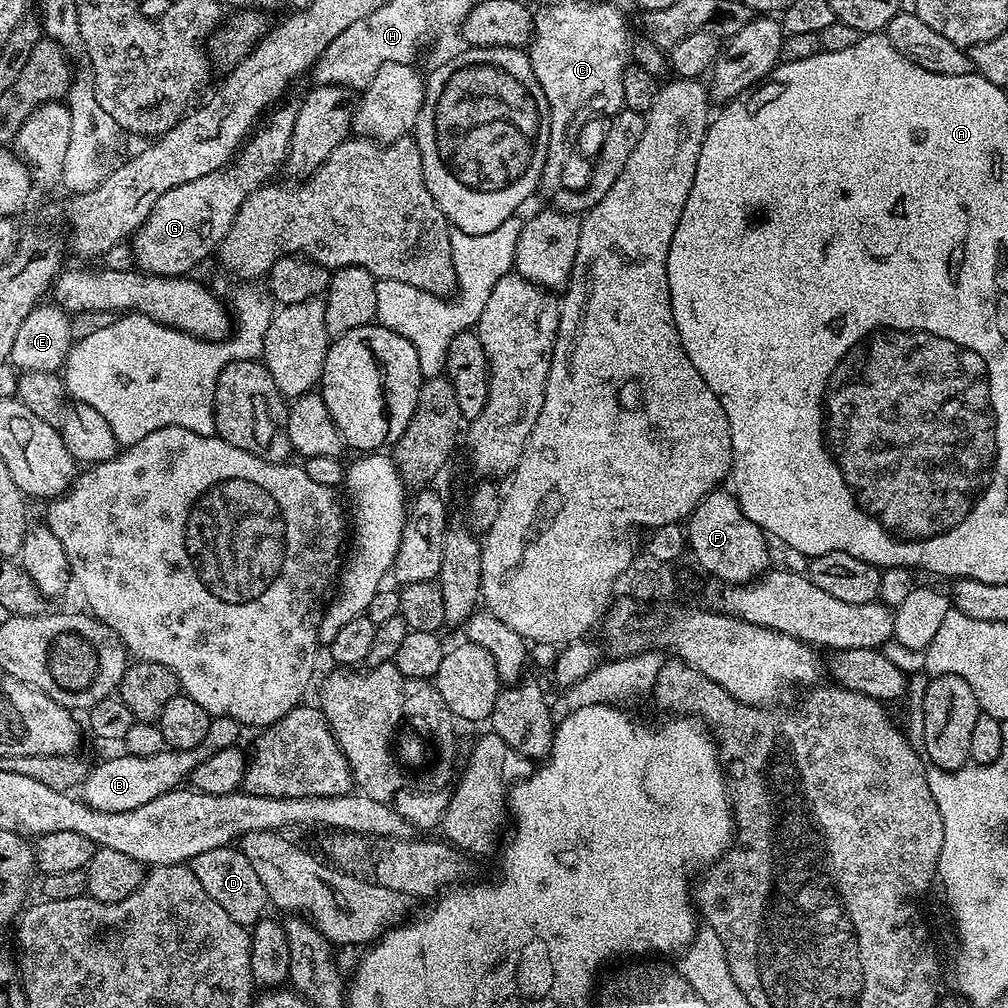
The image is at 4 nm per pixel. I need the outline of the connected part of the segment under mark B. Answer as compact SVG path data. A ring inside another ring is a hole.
M213 716L209 719L206 735L198 746L187 749L164 749L161 754L145 758L137 755L119 754L113 760L104 760L96 769L89 771L79 785L78 792L84 803L94 810L102 810L106 814L121 813L144 806L146 802L173 788L179 787L192 775L192 771L210 758L218 750L224 750L237 745L240 740L242 726L229 716ZM184 779L184 780L183 780Z

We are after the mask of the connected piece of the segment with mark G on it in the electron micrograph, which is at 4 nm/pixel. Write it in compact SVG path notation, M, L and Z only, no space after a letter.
M295 107L280 109L268 124L251 135L247 144L239 149L231 166L166 190L166 194L154 202L154 208L144 224L131 237L135 267L153 276L182 276L191 273L191 268L202 263L211 252L213 255L242 202L246 202L256 188L269 183L275 177L272 175L276 167L287 161L295 117Z

